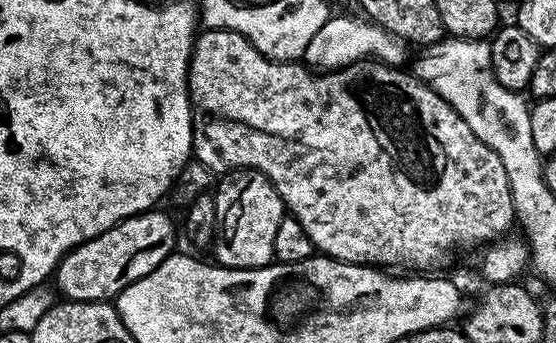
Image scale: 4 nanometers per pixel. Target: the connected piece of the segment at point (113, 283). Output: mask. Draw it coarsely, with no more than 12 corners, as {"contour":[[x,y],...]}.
{"contour":[[165,212],[120,220],[55,269],[65,300],[112,301],[173,255]]}

